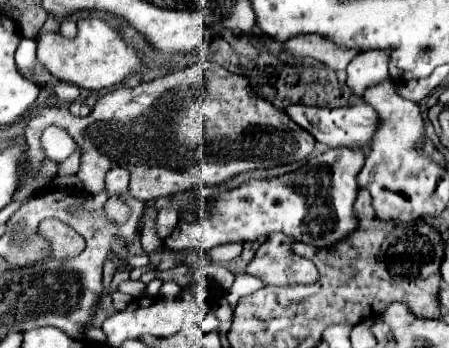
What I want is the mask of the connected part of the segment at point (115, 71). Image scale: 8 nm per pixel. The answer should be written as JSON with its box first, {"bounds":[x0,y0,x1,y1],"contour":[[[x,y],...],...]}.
{"bounds":[36,18,142,90],"contour":[[[98,18],[78,20],[78,36],[74,40],[68,40],[58,32],[56,34],[42,32],[36,42],[38,42],[38,60],[54,76],[58,76],[58,80],[64,80],[88,90],[110,88],[122,82],[132,72],[136,72],[142,64],[138,52],[126,46],[122,36],[116,30],[112,30],[104,20],[98,20]]]}

